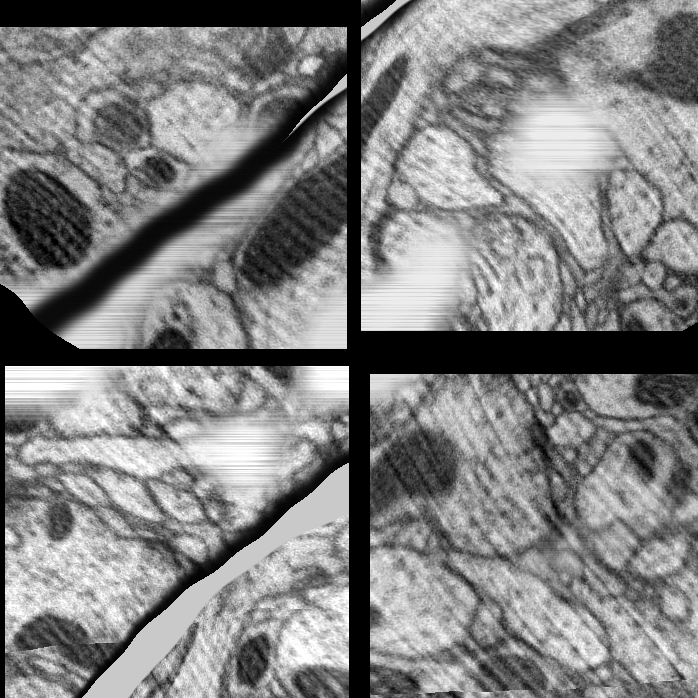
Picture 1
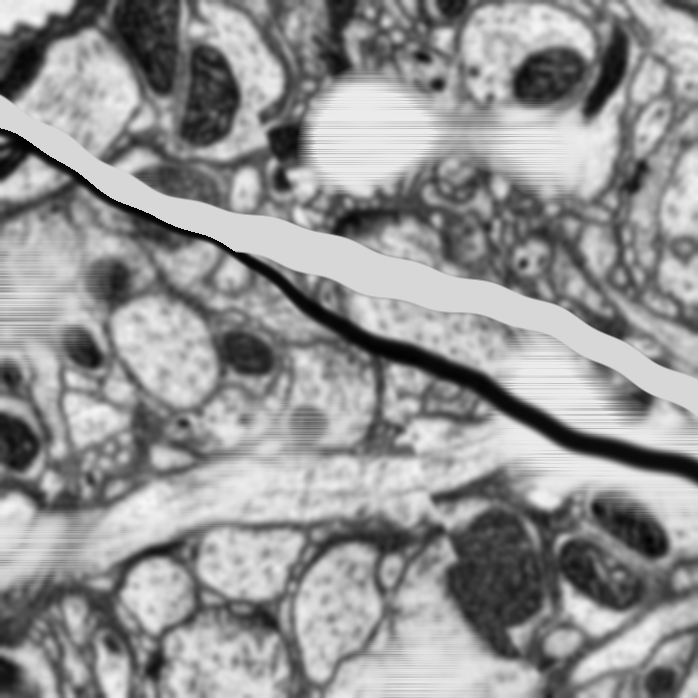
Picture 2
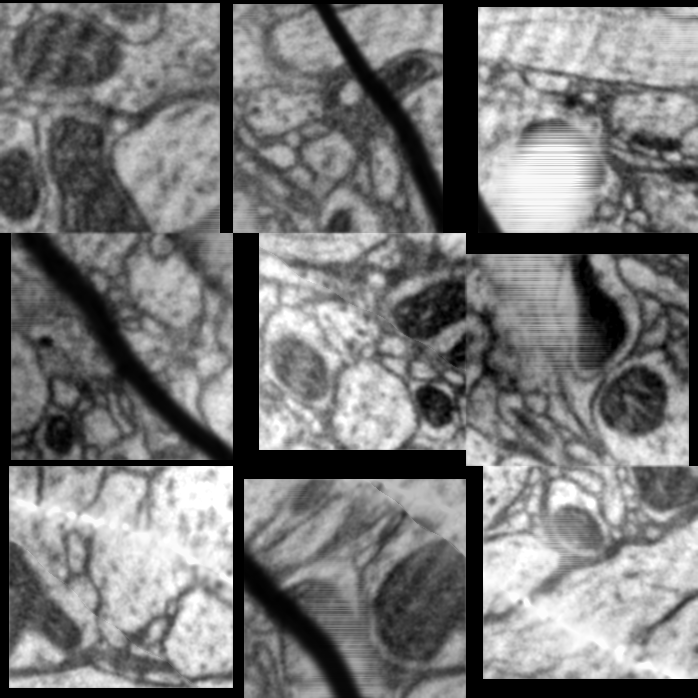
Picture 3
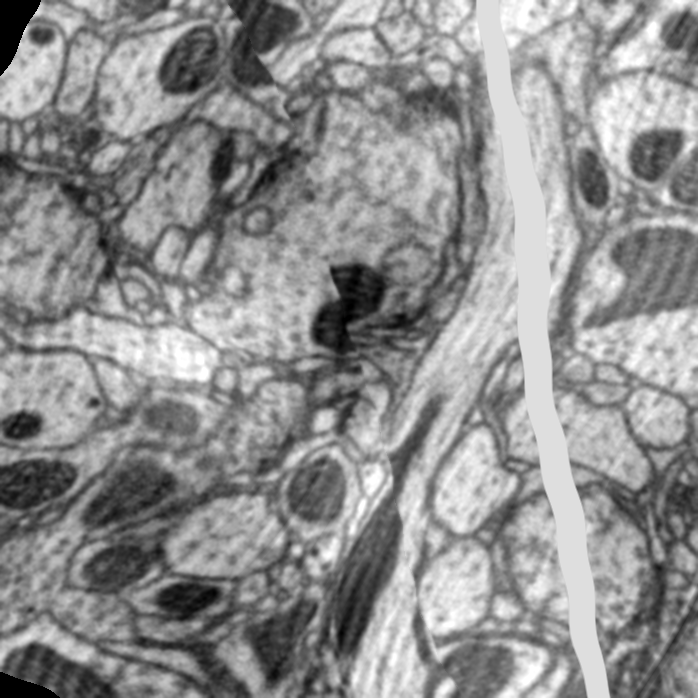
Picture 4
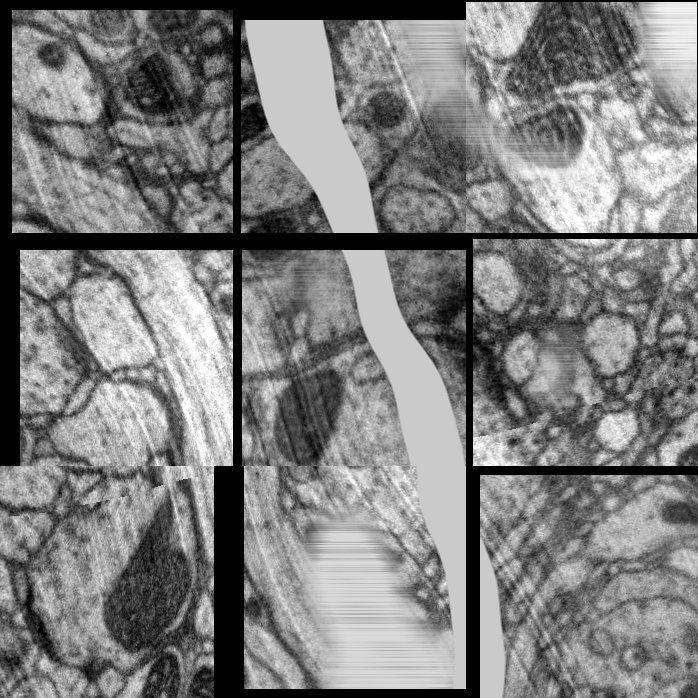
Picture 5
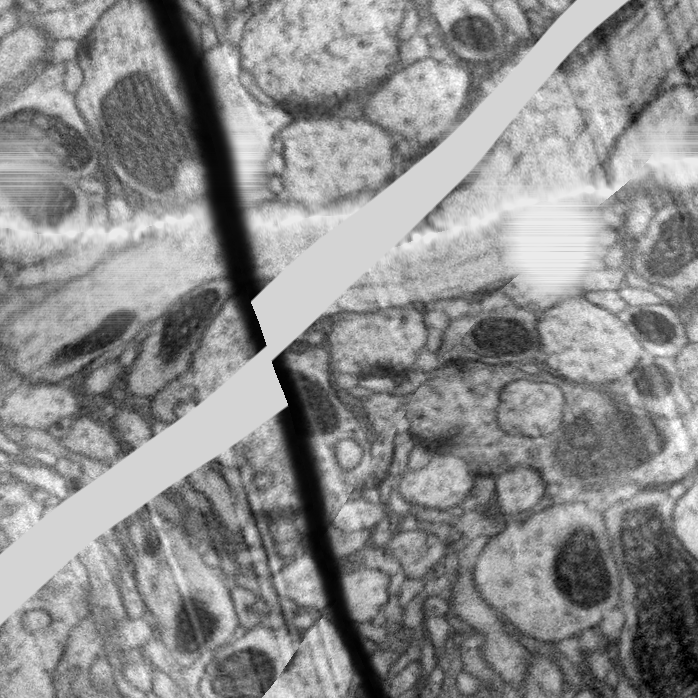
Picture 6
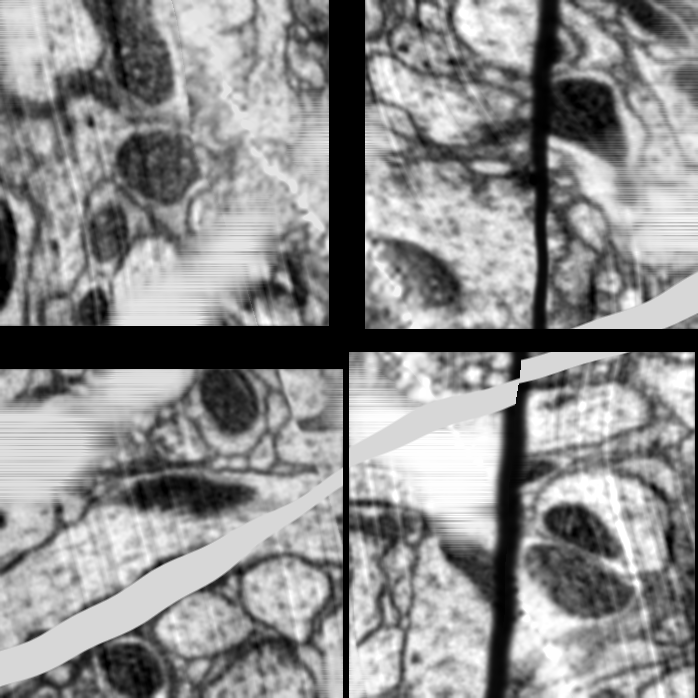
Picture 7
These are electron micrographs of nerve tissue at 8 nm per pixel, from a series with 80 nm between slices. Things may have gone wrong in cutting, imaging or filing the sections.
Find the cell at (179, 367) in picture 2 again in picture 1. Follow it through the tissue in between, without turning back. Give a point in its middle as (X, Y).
(195, 121)

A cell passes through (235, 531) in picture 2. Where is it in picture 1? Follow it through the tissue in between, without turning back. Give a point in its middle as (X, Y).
(440, 173)

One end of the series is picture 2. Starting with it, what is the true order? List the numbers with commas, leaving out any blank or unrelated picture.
2, 5, 6, 3, 7, 4, 1

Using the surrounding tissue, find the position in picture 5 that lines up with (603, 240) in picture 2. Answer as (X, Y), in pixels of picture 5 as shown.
(583, 571)

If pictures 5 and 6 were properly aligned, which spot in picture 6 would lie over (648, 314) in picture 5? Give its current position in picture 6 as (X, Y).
(395, 625)

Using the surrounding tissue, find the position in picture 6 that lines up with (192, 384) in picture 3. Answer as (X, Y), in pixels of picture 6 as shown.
(466, 563)

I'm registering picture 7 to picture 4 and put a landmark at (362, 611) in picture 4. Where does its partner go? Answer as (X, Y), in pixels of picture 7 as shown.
(154, 505)

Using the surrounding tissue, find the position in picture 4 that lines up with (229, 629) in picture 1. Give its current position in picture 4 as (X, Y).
(547, 168)

